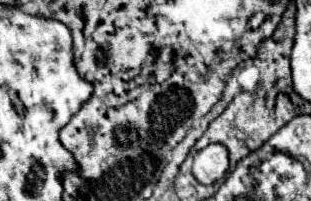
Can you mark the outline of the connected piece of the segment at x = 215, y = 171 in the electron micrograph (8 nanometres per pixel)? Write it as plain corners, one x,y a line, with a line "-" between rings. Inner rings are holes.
209,144
193,160
193,176
201,184
213,184
229,170
229,150
223,144

